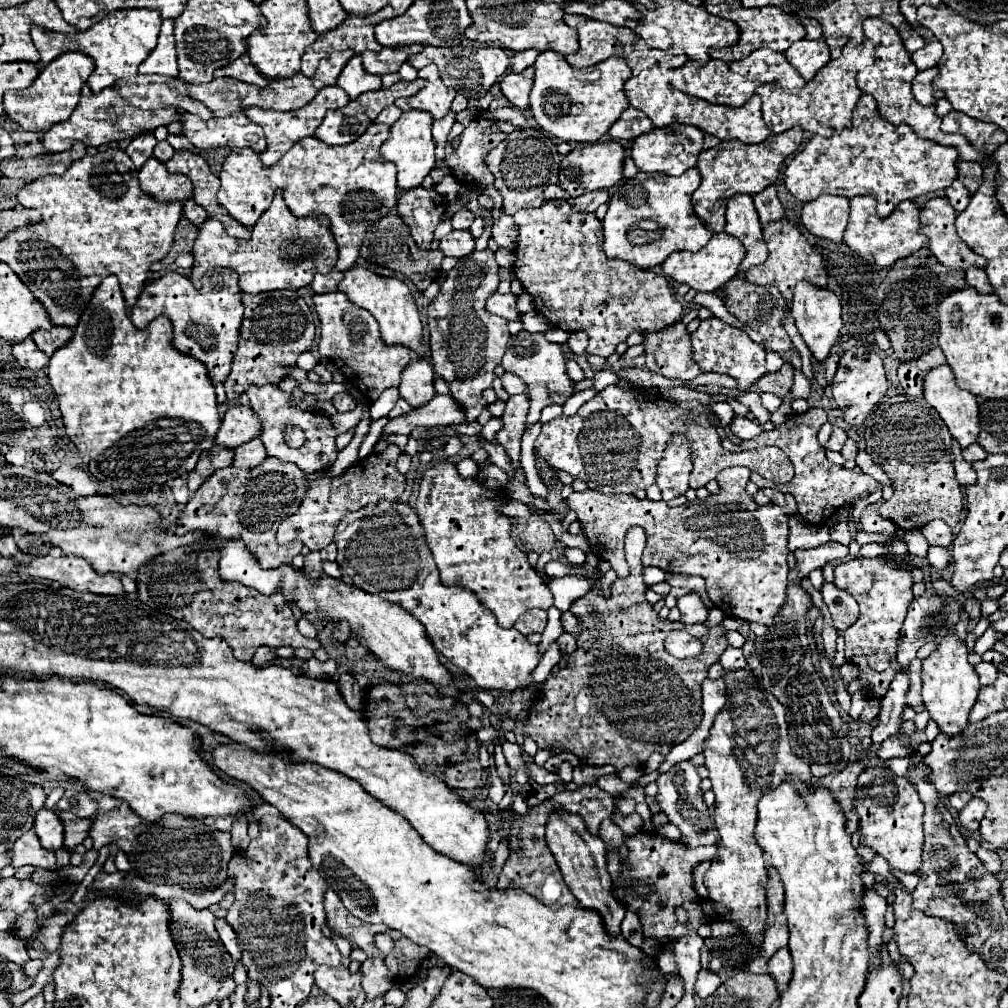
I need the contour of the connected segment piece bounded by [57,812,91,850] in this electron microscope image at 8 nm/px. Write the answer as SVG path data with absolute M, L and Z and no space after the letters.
M57 812L57 816L65 828L65 850L73 850L75 846L79 846L85 840L91 820L77 818L71 812Z

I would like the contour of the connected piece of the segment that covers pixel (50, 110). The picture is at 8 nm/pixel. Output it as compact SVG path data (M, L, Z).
M65 52L63 56L57 56L51 64L47 64L31 86L5 92L3 96L5 114L17 124L21 124L25 130L43 132L51 124L63 122L71 116L71 112L79 102L81 86L91 72L93 72L93 60L89 56L81 56L81 52Z

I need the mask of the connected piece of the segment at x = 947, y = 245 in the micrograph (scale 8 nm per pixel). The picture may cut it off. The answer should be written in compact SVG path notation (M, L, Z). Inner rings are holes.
M931 198L921 210L921 232L929 238L929 250L949 268L985 266L985 258L975 254L955 232L957 212L947 198Z

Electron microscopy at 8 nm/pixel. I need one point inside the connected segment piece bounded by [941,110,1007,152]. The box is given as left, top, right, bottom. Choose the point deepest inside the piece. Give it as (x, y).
(983, 135)

